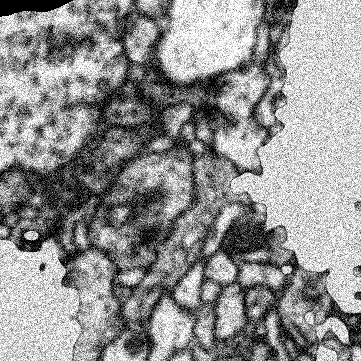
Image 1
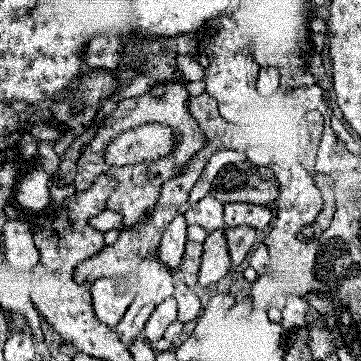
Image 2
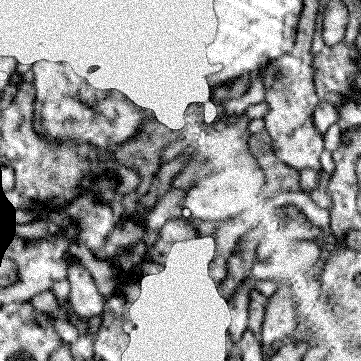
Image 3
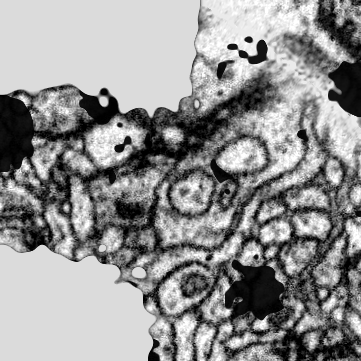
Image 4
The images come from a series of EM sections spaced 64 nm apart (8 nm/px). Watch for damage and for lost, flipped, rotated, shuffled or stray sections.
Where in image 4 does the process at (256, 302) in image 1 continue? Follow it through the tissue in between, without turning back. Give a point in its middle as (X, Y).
(295, 257)

